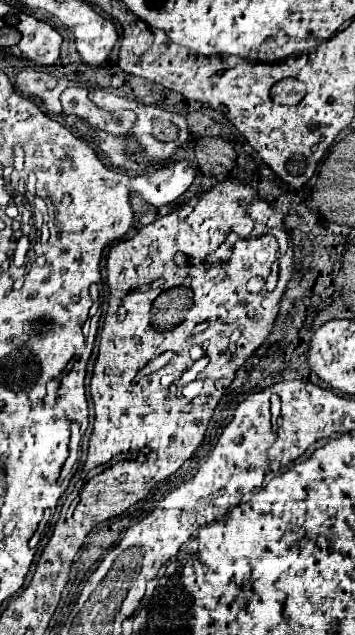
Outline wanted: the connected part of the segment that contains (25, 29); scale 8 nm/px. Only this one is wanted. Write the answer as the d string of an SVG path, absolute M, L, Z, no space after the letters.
M26 16L26 20L18 24L18 30L22 34L20 42L16 44L18 58L30 60L38 66L52 66L58 60L62 36L54 28L32 16Z

